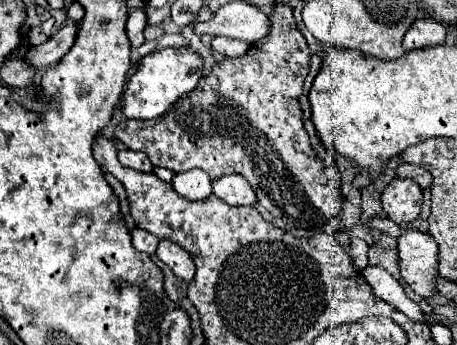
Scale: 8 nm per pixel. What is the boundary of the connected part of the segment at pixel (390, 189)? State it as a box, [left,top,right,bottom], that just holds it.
[381,178,423,226]

